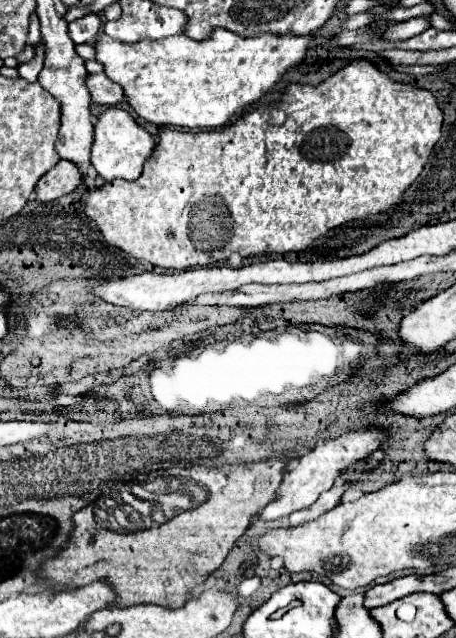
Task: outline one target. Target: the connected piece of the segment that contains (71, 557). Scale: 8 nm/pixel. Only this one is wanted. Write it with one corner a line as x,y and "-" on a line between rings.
286,457
252,465
175,465
166,468
161,476
194,479
200,485
204,483
210,495
202,505
182,511
176,517
166,519
164,523
152,519
152,513
158,507
156,501
138,499
128,491
124,483
118,483
116,487
112,487
110,493
100,495
96,501
74,513
72,541
68,541
68,545
64,545
64,549
52,561
44,563
42,577
46,577
50,587
54,589
76,587
98,579
106,579
116,589
120,597
120,607
130,607
138,603
162,605
168,609
182,607
190,591
222,565
228,551
234,547
236,539
248,529
252,517
276,497
276,489
282,481
284,471
286,471

